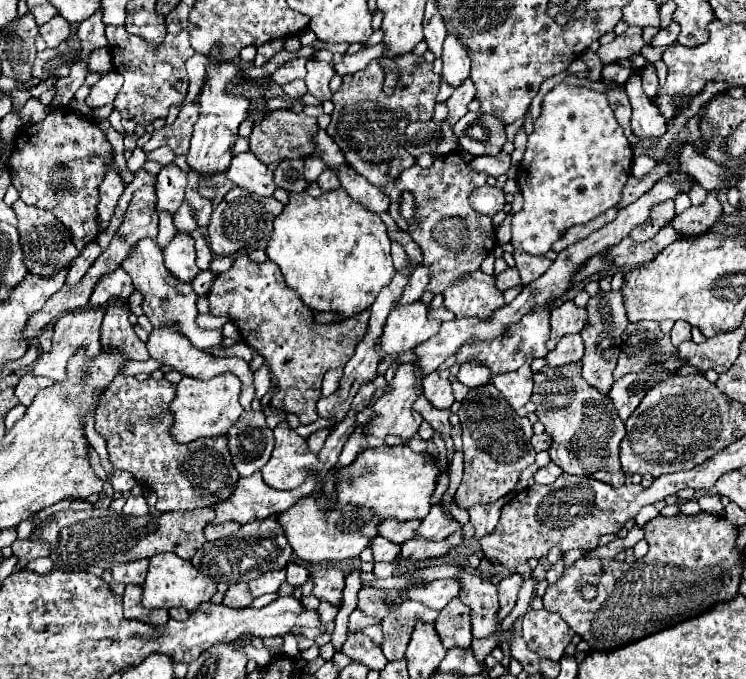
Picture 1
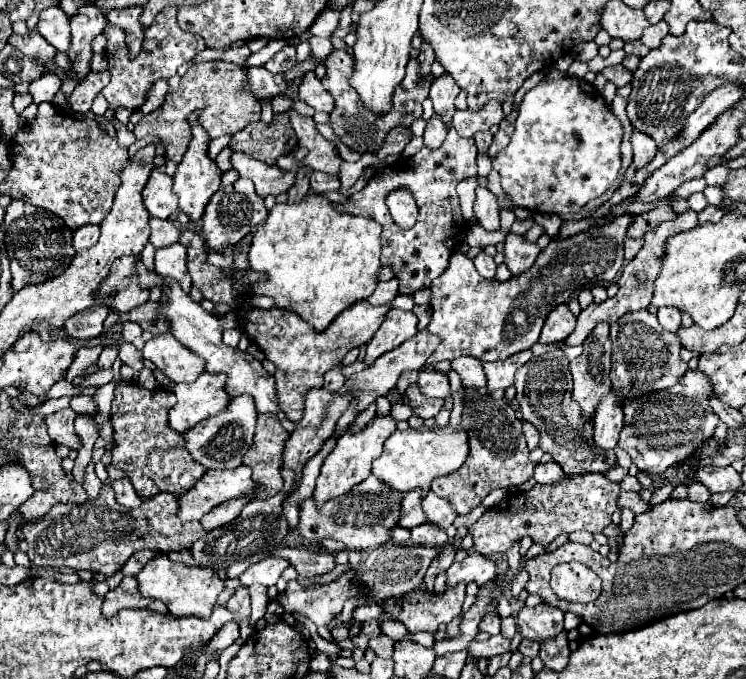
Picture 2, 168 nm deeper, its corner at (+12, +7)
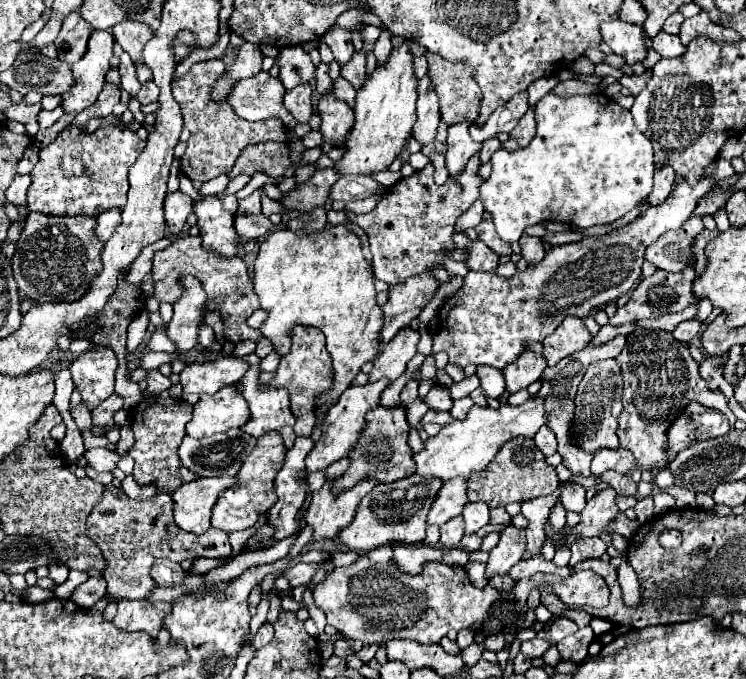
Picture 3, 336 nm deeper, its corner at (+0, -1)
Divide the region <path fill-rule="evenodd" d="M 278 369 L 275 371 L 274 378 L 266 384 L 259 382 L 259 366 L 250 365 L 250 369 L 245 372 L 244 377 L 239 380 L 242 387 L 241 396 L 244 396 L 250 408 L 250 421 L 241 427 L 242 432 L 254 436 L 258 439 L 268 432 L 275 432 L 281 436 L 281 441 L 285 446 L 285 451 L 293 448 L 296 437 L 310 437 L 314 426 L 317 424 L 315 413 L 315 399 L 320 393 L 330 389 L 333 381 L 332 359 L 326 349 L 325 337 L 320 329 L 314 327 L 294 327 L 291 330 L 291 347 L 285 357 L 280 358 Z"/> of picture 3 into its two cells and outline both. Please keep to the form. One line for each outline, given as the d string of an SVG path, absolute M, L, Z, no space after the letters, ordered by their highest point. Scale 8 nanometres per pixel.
M294 327L291 330L291 347L285 357L280 358L274 378L264 384L269 388L281 388L288 392L290 411L295 418L294 433L297 437L310 437L317 424L315 399L330 389L333 381L332 359L326 349L325 337L314 327Z
M250 365L250 369L239 380L242 387L241 396L244 396L244 400L246 400L251 412L250 421L241 427L242 432L254 436L256 439L262 435L267 435L268 432L275 432L281 436L285 451L290 450L293 448L297 436L294 433L295 418L290 411L288 392L281 388L265 387L264 384L259 382L260 373L259 366Z

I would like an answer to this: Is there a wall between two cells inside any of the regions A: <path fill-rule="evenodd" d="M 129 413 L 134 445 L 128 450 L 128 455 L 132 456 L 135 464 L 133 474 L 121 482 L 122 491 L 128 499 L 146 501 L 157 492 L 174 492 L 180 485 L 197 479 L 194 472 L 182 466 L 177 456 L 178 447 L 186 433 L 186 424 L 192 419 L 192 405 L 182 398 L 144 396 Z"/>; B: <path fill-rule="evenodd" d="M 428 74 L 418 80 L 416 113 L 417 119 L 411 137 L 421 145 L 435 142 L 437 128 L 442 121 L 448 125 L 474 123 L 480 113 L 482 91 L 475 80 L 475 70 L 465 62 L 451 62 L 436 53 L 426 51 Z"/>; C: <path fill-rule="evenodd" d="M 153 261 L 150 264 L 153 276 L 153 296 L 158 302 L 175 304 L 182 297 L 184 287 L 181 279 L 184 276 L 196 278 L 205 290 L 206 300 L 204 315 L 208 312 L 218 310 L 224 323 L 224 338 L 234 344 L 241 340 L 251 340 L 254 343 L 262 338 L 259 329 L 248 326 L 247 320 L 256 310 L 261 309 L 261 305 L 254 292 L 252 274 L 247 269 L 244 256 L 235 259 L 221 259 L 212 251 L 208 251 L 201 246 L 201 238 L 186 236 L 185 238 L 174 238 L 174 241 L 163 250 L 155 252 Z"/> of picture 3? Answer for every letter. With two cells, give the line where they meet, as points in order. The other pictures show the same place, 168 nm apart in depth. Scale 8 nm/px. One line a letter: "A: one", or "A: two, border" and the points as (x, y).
A: two, border (132, 475), (140, 484), (152, 483), (159, 491)
B: two, border (427, 74), (436, 94), (439, 117), (441, 119)
C: one

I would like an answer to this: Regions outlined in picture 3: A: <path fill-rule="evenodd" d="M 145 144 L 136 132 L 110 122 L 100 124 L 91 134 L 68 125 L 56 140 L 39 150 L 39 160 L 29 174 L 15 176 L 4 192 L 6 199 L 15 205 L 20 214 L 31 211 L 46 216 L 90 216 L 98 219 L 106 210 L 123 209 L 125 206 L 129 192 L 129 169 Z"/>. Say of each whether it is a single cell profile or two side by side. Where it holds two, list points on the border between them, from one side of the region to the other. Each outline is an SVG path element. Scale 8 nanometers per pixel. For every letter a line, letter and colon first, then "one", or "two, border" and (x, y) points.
A: two, border (31, 172), (31, 181), (25, 192), (26, 208), (28, 210)

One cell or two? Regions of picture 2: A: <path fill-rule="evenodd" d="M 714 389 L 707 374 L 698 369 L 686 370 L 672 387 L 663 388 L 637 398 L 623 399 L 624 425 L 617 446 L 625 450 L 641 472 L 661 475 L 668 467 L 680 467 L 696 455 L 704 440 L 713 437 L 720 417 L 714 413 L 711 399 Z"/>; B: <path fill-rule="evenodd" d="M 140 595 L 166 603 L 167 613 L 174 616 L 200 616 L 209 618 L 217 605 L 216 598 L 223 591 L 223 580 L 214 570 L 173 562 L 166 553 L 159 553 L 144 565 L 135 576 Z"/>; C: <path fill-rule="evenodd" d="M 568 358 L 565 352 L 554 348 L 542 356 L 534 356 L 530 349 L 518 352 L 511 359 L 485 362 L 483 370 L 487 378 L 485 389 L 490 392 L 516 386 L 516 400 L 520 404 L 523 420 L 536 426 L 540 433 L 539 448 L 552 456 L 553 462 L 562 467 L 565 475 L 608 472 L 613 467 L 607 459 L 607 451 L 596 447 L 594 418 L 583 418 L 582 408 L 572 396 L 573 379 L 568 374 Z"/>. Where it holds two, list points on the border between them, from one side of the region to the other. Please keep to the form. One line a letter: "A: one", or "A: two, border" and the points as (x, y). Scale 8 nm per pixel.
A: one
B: one
C: two, border (533, 357), (528, 359), (515, 372), (514, 384)

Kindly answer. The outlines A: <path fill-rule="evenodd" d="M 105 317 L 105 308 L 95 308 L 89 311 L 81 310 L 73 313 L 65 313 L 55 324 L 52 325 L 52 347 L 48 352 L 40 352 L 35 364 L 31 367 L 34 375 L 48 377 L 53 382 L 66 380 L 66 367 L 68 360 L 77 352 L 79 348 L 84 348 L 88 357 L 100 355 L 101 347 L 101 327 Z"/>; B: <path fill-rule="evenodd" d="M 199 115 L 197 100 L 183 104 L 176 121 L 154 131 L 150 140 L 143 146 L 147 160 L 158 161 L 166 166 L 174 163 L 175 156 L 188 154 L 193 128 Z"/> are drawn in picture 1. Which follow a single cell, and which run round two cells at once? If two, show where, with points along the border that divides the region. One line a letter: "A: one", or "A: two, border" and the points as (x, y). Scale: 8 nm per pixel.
A: one
B: two, border (147, 154), (165, 145), (175, 155)

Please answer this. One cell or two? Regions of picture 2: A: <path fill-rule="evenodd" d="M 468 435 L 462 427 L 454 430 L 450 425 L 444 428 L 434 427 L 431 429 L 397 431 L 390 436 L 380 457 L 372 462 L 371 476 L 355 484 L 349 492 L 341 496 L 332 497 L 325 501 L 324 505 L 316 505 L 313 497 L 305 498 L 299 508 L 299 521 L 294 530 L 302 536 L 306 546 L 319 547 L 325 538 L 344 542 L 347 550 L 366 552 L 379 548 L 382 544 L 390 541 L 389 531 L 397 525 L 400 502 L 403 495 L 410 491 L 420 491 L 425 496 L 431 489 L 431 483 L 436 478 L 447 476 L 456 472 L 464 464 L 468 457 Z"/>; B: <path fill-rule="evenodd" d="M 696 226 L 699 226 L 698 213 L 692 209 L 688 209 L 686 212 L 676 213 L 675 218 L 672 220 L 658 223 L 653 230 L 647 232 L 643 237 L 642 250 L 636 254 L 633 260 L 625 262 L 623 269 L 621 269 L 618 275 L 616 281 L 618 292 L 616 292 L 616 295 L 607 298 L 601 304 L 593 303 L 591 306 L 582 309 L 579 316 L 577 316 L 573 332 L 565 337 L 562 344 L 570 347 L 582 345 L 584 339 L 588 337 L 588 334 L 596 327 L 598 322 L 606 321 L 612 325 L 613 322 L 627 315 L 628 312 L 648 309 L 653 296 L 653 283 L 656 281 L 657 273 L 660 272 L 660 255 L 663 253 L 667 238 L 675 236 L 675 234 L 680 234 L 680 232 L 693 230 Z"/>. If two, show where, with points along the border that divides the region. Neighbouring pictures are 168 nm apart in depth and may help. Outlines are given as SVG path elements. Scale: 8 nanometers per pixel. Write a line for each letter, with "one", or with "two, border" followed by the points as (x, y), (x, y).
A: two, border (371, 475), (385, 486), (398, 491), (402, 495)
B: one

